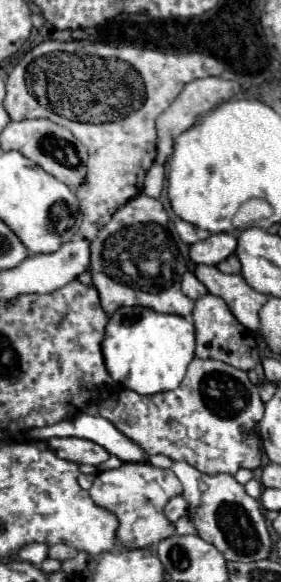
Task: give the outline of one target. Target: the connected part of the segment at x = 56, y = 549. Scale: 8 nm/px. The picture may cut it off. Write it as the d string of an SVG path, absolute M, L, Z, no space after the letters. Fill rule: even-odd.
M59 543L59 545L51 545L49 547L49 557L51 559L57 559L57 561L65 561L69 557L75 557L77 555L77 549L65 545L65 543Z

